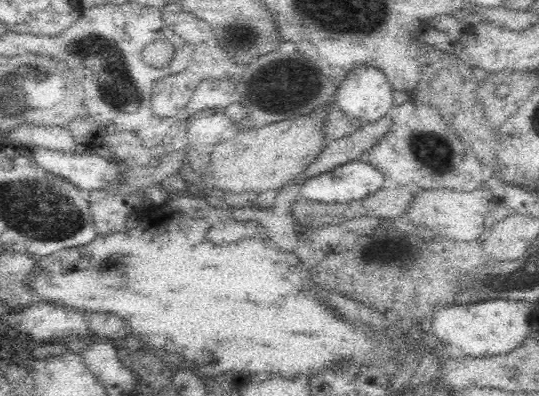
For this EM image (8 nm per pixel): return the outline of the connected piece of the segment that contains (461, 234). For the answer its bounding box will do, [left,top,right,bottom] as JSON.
[403,188,487,240]

